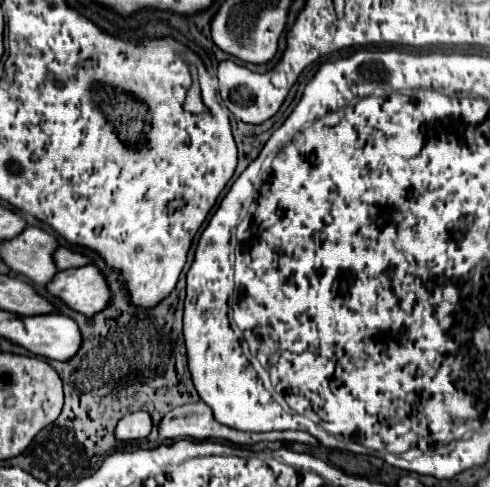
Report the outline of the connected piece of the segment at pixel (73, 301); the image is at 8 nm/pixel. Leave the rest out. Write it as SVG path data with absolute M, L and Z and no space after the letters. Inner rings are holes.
M94 265L58 271L46 285L46 291L86 317L102 311L110 301L108 285Z

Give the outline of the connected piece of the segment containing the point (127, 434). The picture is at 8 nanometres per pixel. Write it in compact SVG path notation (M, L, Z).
M138 411L138 413L130 413L126 417L122 417L116 425L114 437L116 441L136 441L136 439L144 439L152 429L152 419L148 413Z

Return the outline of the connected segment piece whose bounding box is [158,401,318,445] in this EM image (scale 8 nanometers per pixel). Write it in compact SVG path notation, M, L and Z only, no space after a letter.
M198 401L198 403L190 403L190 405L182 405L172 409L170 413L164 415L164 419L158 425L158 439L160 441L178 441L178 439L194 439L194 441L206 441L206 439L218 439L218 441L230 441L236 445L254 445L260 441L298 441L298 443L308 443L308 445L318 445L318 441L304 433L304 431L270 431L270 433L244 433L238 429L230 429L226 425L220 425L214 417L212 417L212 409Z

